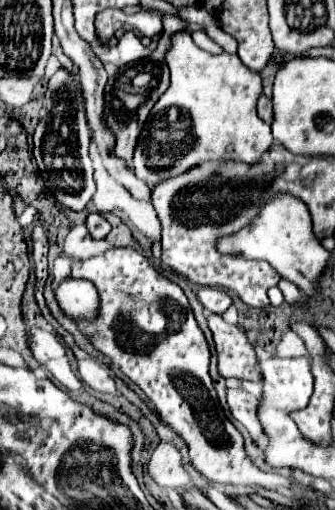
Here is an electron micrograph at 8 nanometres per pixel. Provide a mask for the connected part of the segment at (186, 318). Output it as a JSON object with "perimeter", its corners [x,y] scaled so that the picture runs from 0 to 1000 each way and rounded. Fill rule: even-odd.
{"perimeter":[[[343,484],[307,500],[218,520],[224,547],[260,547],[296,575],[296,614],[278,629],[224,625],[266,673],[325,700],[463,794],[475,818],[522,841],[564,876],[570,912],[636,947],[869,959],[875,947],[767,920],[725,884],[725,857],[672,818],[624,735],[630,688],[540,563],[469,535],[391,484]]]}

